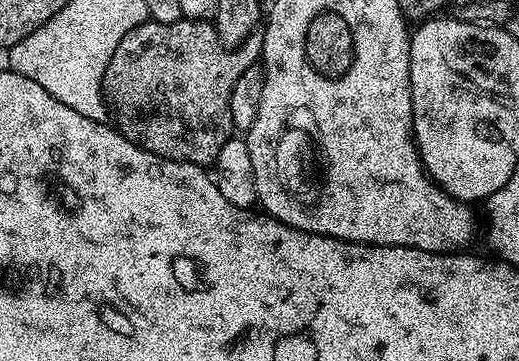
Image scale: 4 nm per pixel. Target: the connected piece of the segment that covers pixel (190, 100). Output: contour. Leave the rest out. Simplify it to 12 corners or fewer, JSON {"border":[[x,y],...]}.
{"border":[[181,17],[126,33],[102,90],[120,134],[215,164],[261,62]]}

